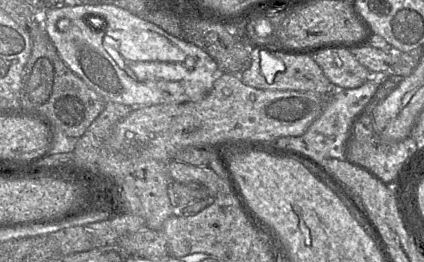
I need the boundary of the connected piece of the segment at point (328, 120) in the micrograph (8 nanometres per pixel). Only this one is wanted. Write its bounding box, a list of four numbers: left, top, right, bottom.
[287,73,397,161]

